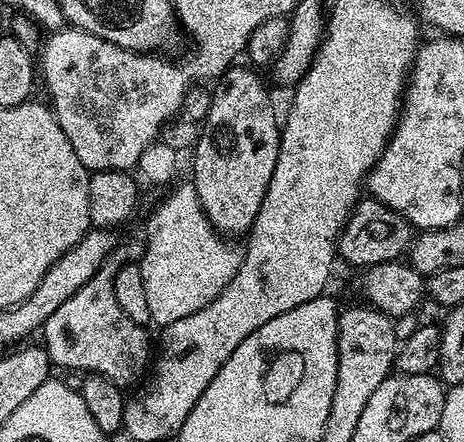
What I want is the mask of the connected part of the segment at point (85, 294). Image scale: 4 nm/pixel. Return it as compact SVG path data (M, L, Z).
M130 240L115 243L92 278L42 324L40 335L46 339L44 347L51 365L58 367L59 364L62 368L70 368L66 370L103 376L119 386L134 384L138 379L139 383L147 375L152 360L152 340L150 344L150 336L143 325L132 322L132 318L120 310L120 302L116 302L114 293L116 274L124 264L141 257L143 251L141 243L133 244Z

